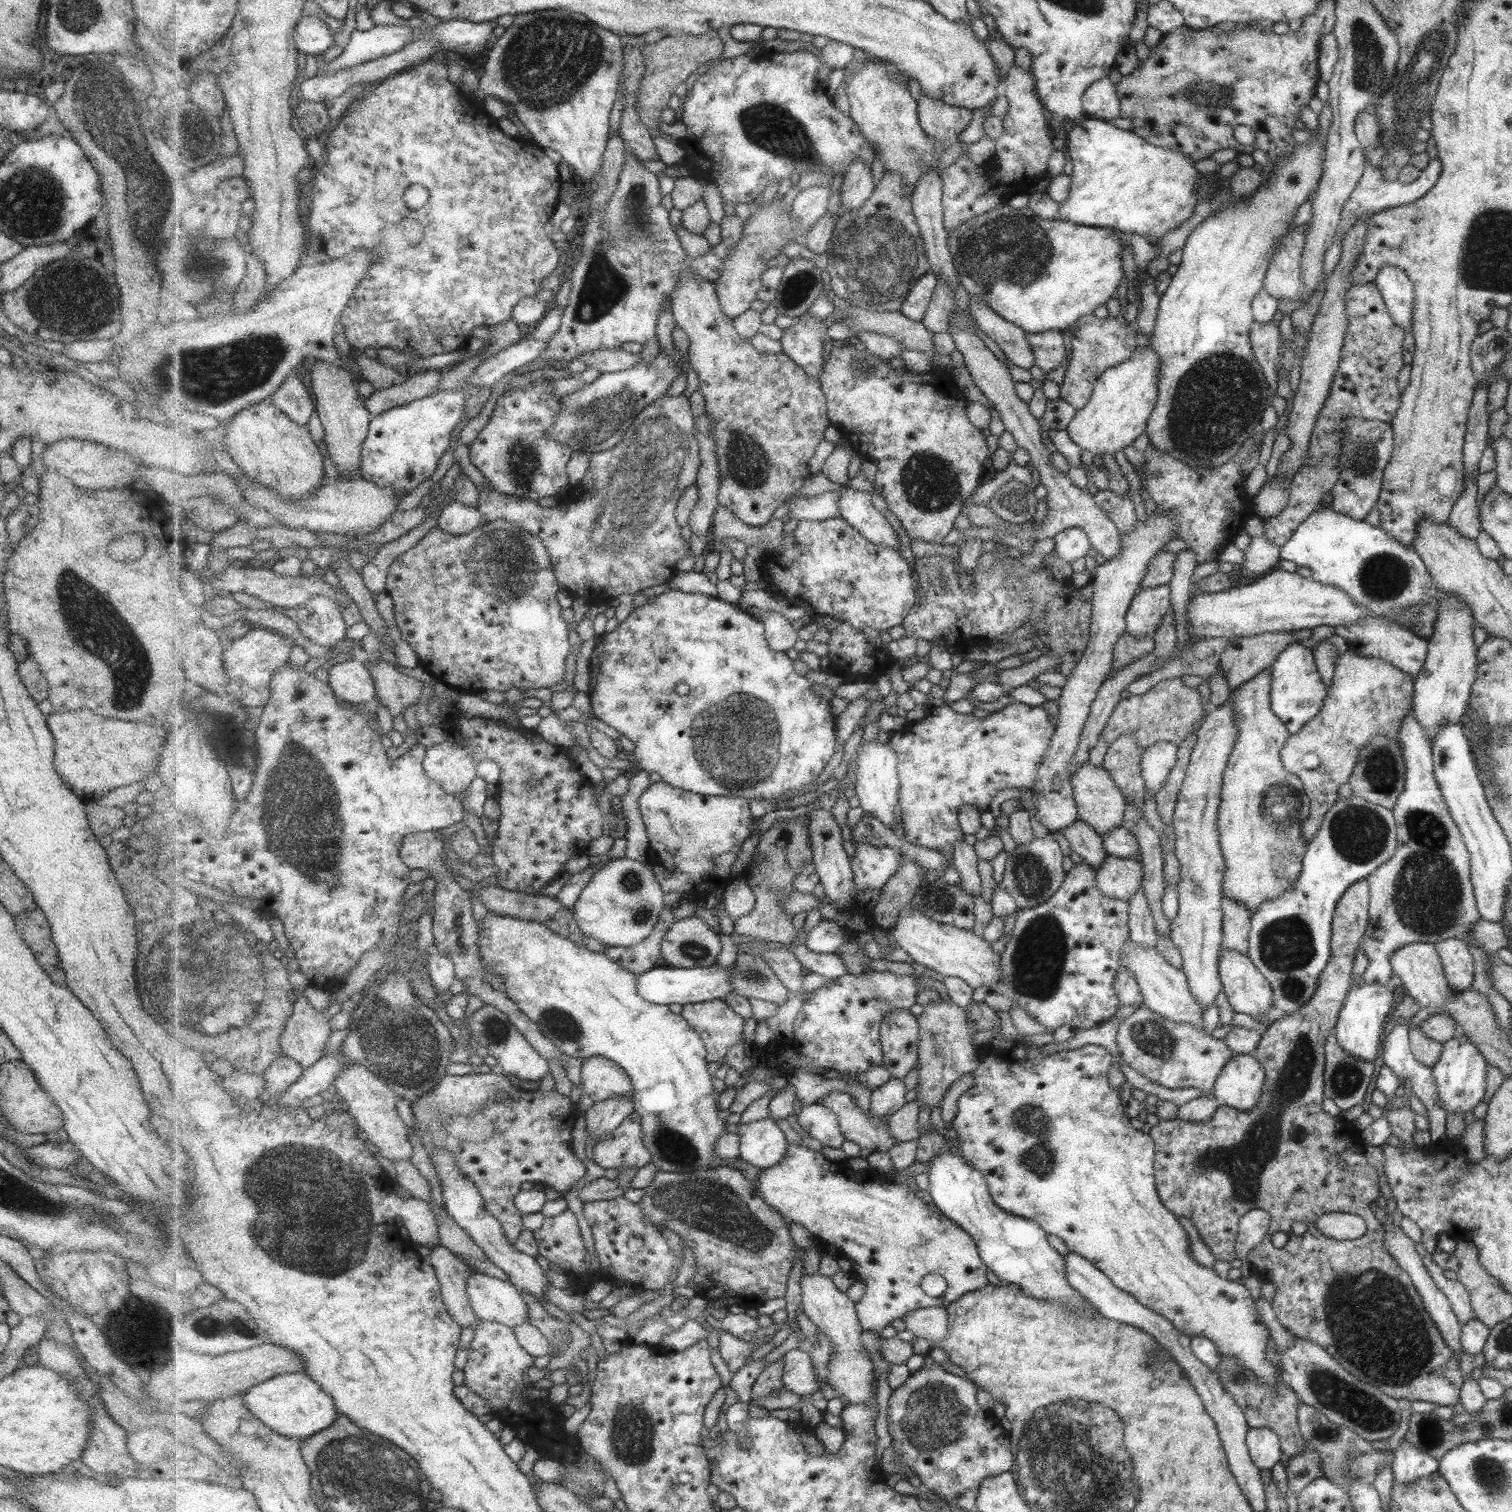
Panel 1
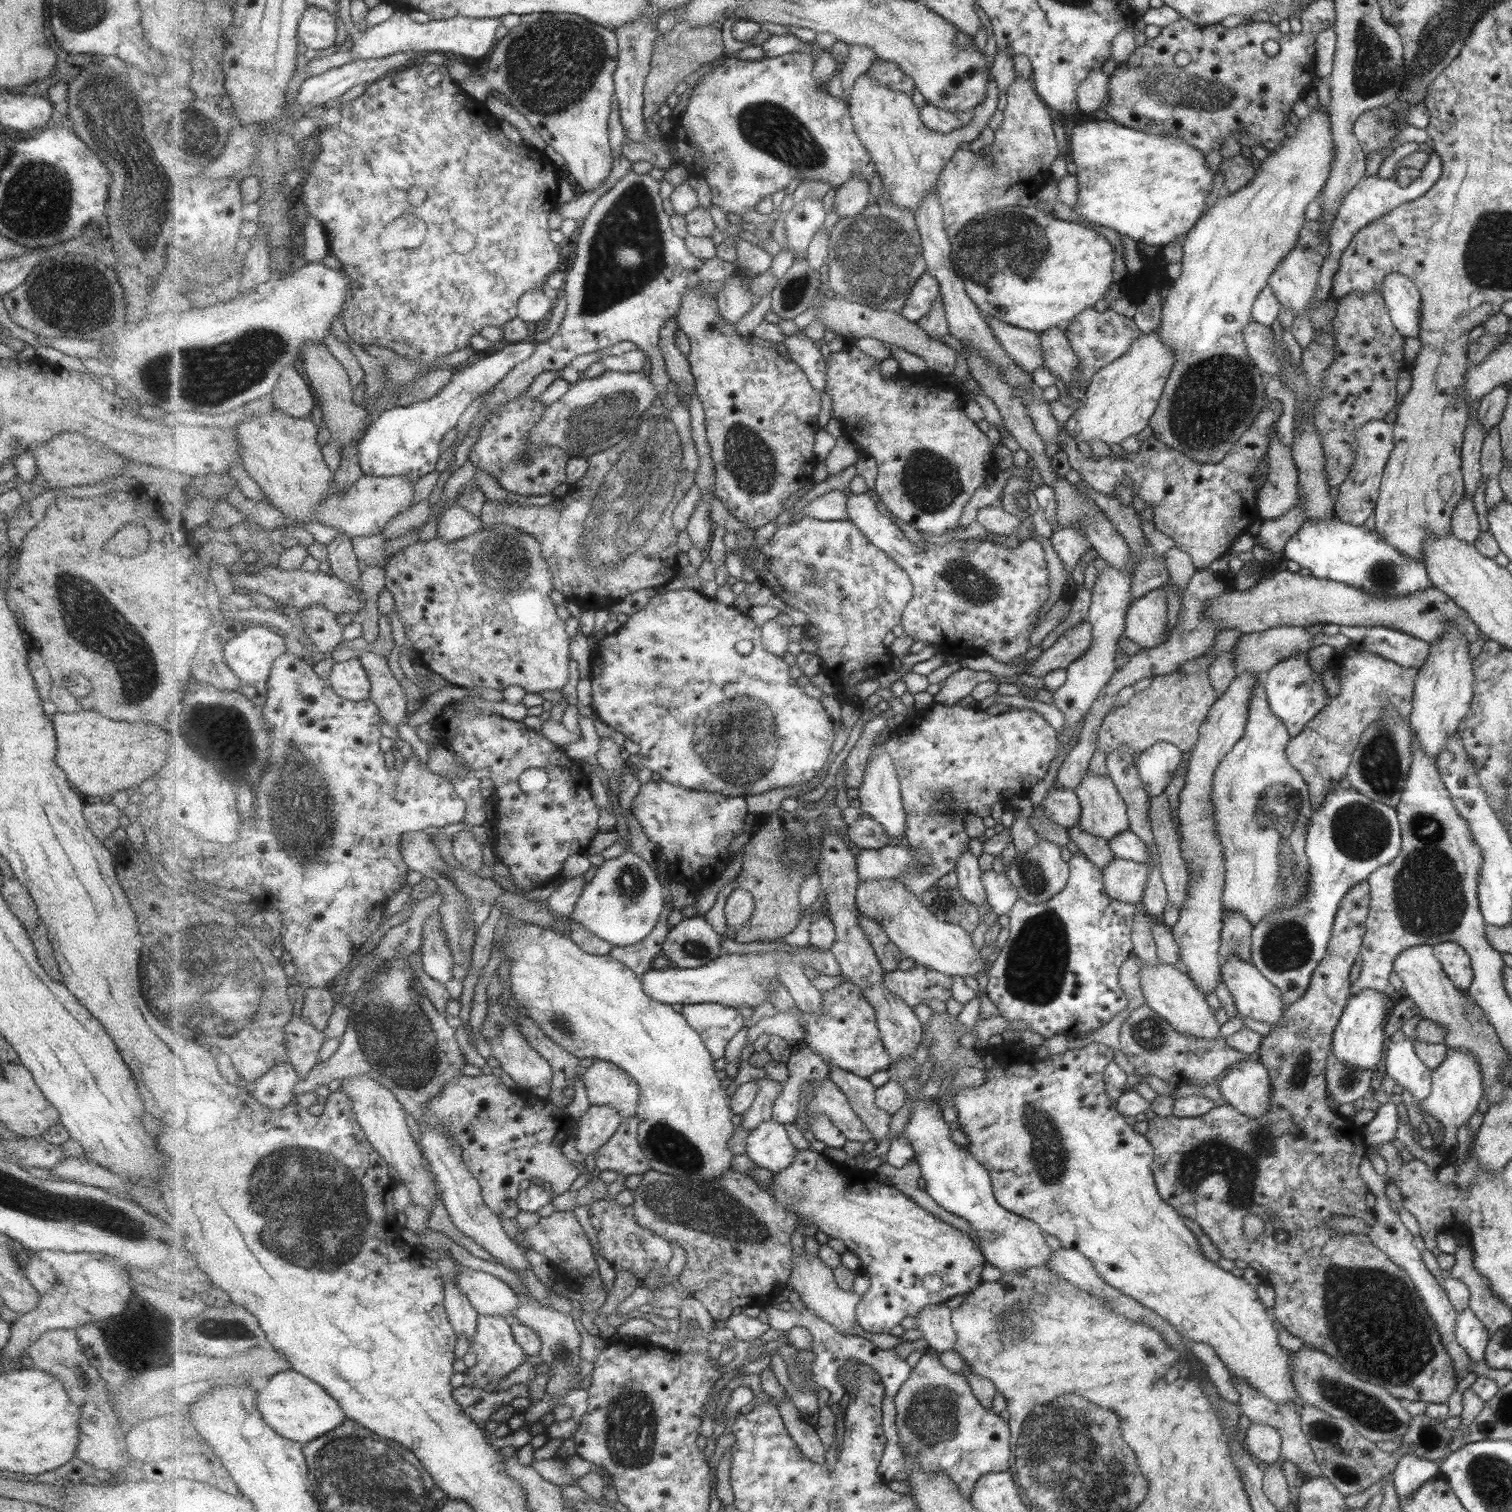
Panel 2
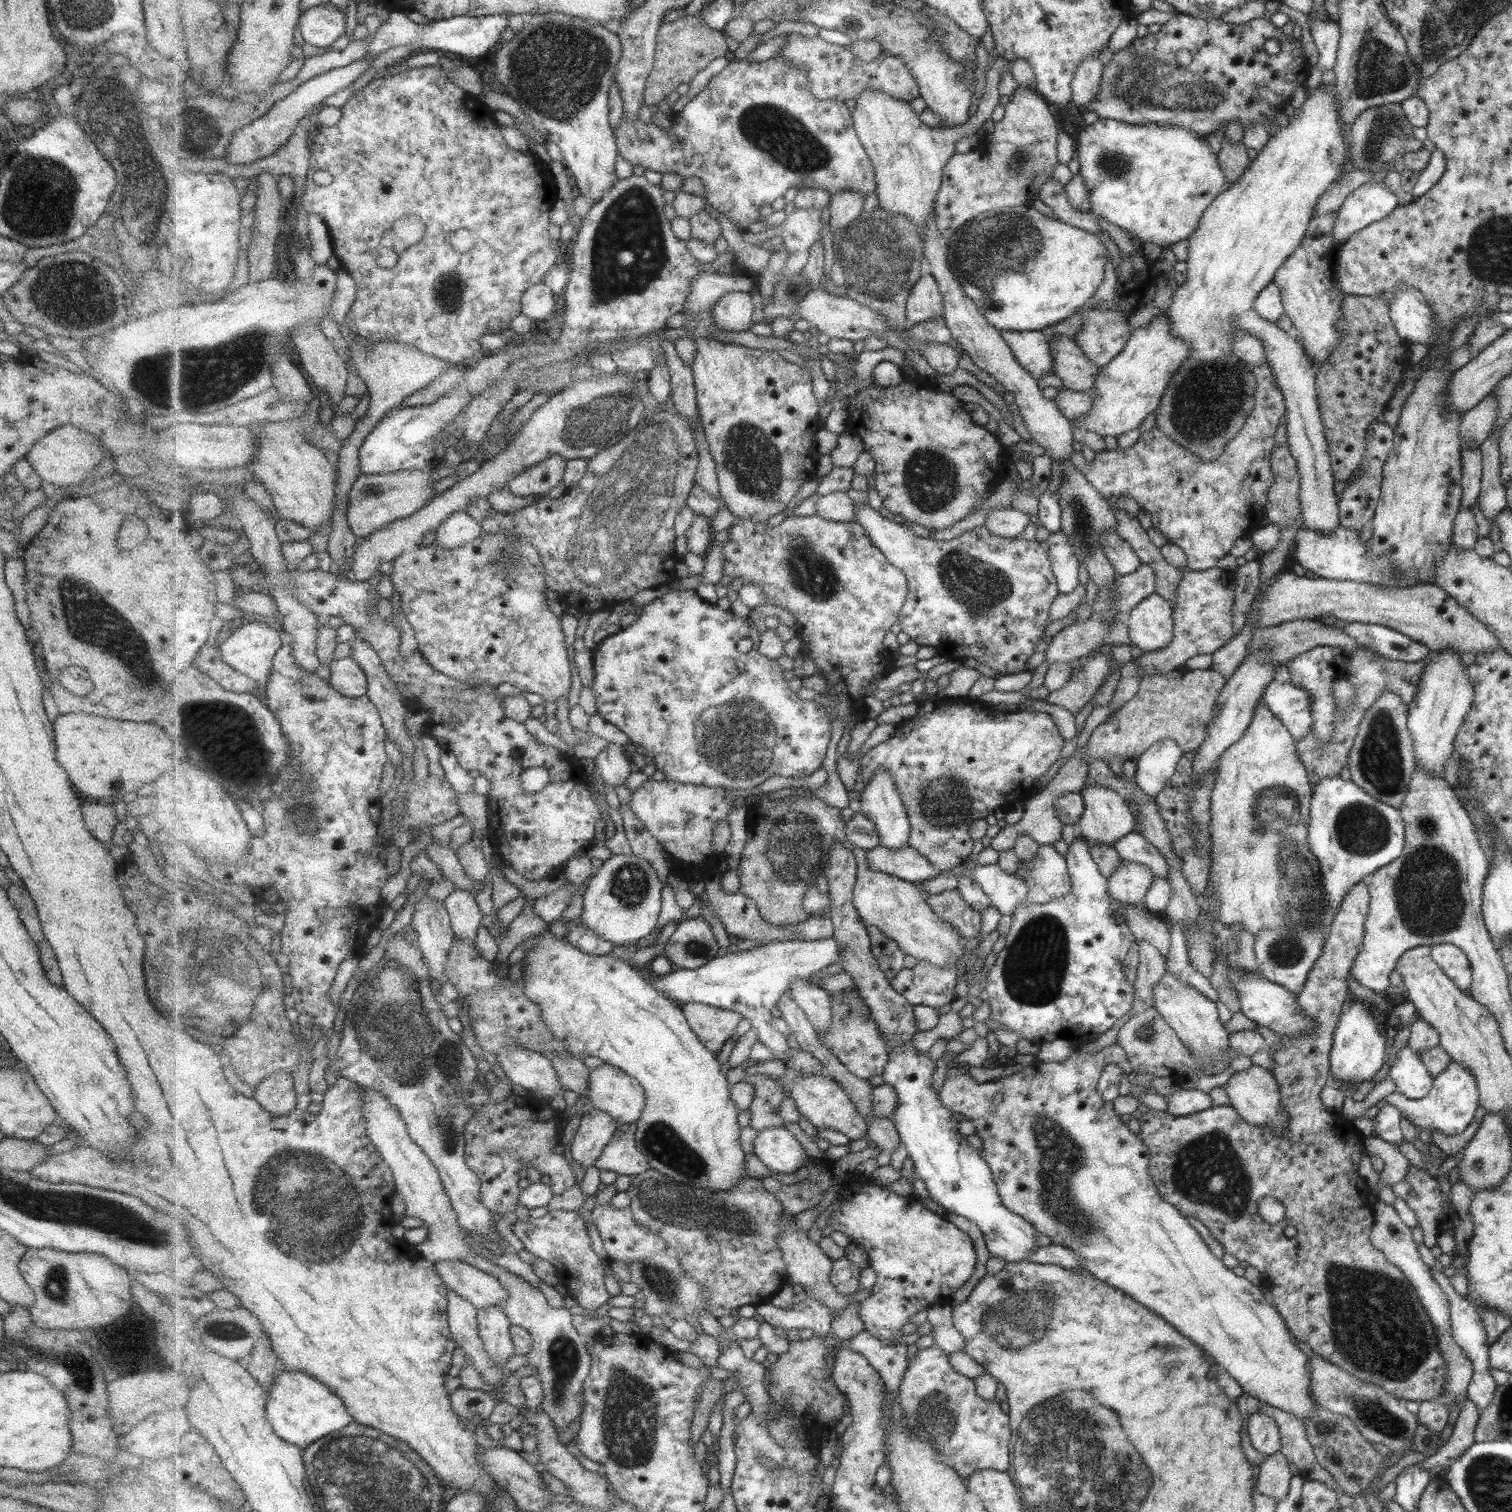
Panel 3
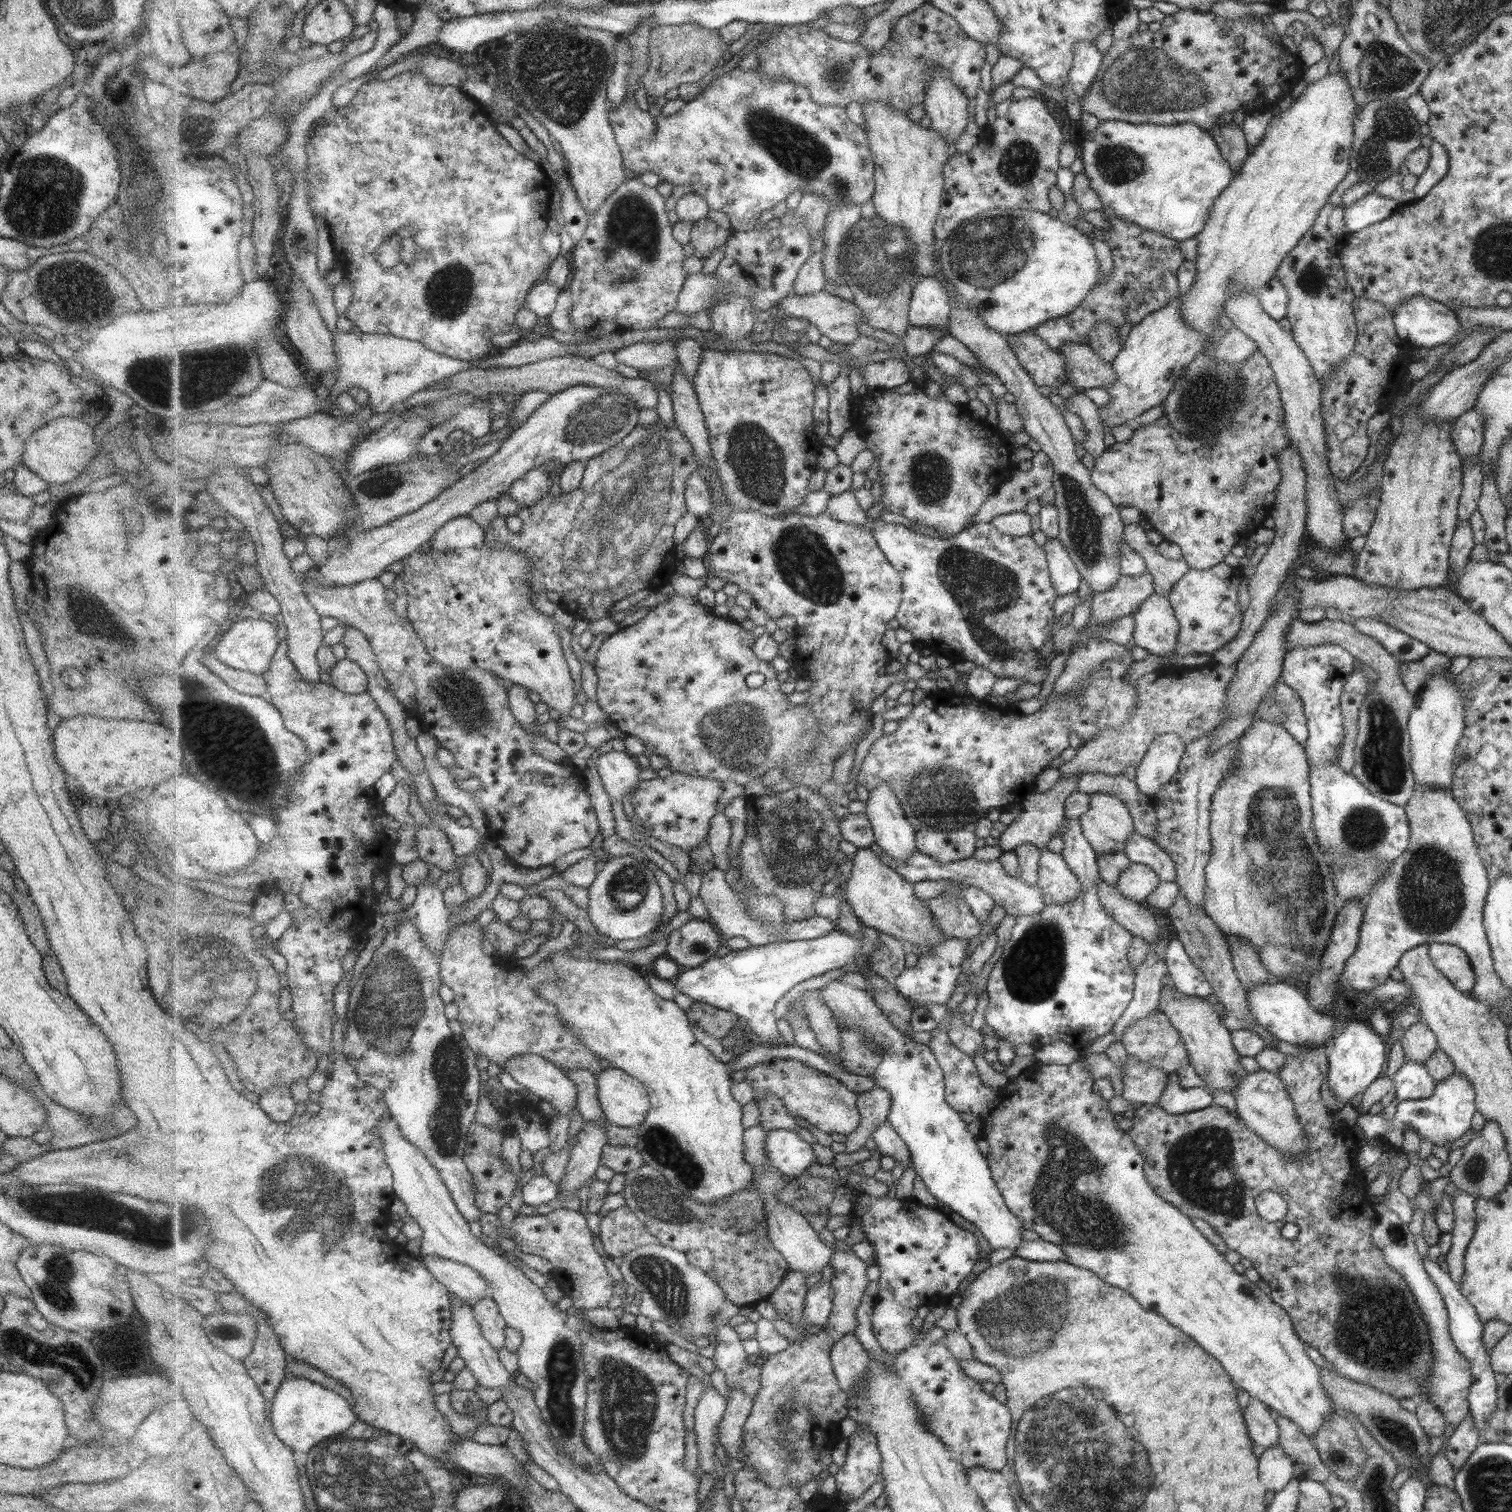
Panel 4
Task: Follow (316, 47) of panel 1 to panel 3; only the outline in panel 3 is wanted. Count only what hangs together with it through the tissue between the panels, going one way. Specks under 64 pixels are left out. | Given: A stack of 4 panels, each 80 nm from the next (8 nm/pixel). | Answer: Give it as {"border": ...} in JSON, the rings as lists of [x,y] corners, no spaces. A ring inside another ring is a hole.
{"border":[[[331,2],[305,11],[300,22],[304,41],[319,48],[331,49],[333,42],[345,34],[345,28],[345,12]]]}

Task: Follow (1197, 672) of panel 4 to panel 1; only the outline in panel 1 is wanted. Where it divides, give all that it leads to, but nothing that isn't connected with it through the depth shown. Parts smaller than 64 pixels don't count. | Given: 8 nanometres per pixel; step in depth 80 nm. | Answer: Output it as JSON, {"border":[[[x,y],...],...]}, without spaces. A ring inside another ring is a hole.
{"border":[[[1174,677],[1159,681],[1144,694],[1130,694],[1127,698],[1120,699],[1100,735],[1108,746],[1110,742],[1127,735],[1133,735],[1136,743],[1143,749],[1157,741],[1178,744],[1189,736],[1195,722],[1202,718],[1202,695],[1197,686],[1186,687],[1179,677]]]}

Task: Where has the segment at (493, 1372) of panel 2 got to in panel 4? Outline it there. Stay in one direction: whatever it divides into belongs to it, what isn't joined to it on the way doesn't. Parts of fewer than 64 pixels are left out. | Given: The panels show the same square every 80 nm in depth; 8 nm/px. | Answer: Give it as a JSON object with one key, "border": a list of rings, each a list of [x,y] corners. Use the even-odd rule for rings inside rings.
{"border":[[[493,1296],[480,1300],[473,1305],[476,1319],[482,1328],[483,1336],[498,1350],[506,1347],[506,1329],[509,1327],[506,1318],[502,1315],[499,1305]]]}

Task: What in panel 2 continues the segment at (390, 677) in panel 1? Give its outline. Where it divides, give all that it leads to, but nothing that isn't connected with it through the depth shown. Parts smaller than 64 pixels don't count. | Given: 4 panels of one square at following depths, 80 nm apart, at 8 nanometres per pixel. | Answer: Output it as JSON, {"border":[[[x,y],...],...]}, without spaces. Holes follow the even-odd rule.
{"border":[[[367,652],[359,660],[372,682],[371,700],[380,708],[383,720],[398,729],[407,716],[407,696],[401,682],[391,672],[387,658]]]}

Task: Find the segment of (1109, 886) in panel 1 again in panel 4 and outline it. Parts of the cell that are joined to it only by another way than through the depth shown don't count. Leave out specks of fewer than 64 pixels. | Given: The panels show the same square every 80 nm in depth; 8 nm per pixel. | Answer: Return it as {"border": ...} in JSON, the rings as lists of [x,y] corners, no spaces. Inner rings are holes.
{"border":[[[1129,863],[1120,875],[1117,875],[1113,886],[1125,898],[1143,904],[1158,882],[1158,875],[1151,867]]]}

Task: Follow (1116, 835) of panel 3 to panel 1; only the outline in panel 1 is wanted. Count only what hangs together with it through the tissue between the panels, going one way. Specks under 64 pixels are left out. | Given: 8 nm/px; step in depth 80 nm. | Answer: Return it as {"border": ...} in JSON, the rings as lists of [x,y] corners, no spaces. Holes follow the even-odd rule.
{"border":[[[1083,763],[1069,775],[1077,806],[1078,820],[1086,822],[1099,836],[1122,824],[1122,814],[1126,805],[1122,792],[1117,788],[1109,773],[1102,767]]]}

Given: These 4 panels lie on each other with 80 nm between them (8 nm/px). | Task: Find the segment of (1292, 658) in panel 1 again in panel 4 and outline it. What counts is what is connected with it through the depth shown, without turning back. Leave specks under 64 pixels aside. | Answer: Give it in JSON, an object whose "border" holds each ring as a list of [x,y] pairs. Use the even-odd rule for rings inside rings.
{"border":[[[1281,677],[1274,683],[1271,694],[1267,694],[1268,700],[1276,704],[1284,714],[1281,725],[1295,739],[1295,742],[1305,744],[1309,732],[1306,727],[1306,715],[1304,704],[1295,689],[1287,686]]]}

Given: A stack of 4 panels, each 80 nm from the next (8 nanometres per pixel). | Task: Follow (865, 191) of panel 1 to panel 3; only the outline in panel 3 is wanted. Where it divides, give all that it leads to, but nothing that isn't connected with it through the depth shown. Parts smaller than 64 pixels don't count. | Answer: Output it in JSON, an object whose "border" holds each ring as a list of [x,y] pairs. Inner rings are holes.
{"border":[[[846,190],[842,193],[832,195],[829,204],[831,212],[831,233],[842,231],[857,220],[865,210],[865,197],[859,191]]]}

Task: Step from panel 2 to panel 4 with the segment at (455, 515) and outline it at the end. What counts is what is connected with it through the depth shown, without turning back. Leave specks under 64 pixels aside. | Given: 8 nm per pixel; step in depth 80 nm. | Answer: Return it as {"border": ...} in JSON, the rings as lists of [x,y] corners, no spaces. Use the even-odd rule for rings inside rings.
{"border":[[[459,516],[449,520],[446,526],[434,534],[431,548],[446,553],[482,547],[485,542],[486,531],[470,516]]]}

